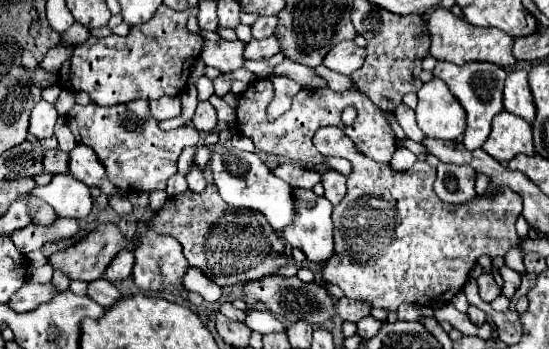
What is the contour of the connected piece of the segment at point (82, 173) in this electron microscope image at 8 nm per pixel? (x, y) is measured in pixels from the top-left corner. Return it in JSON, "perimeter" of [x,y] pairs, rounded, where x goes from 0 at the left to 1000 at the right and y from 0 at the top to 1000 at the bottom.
{"perimeter":[[[138,415],[128,433],[128,467],[124,467],[124,496],[146,513],[157,530],[179,530],[193,559],[219,553],[228,559],[228,547],[219,547],[193,513],[193,490],[186,490],[186,467],[179,467],[179,450],[171,444],[171,427],[157,415]]]}

